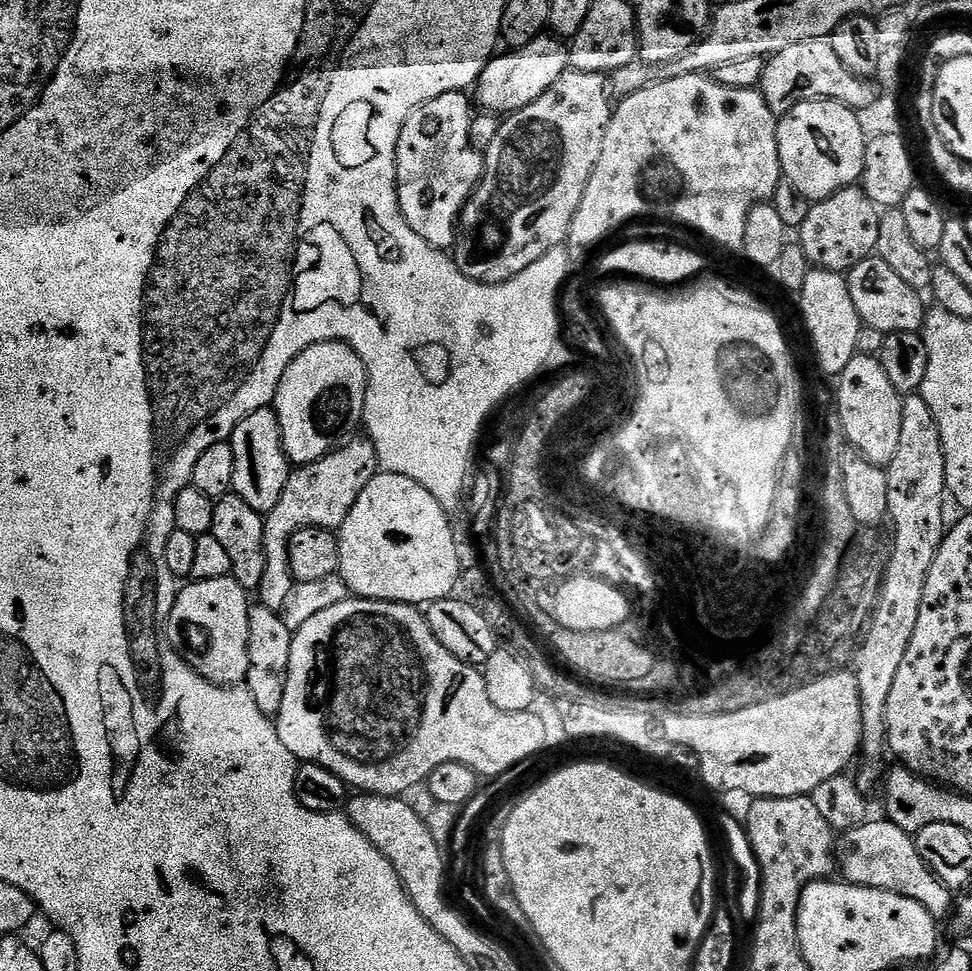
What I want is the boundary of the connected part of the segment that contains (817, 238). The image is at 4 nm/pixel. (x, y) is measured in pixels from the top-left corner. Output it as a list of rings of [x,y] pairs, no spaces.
[[[863,187],[843,188],[825,200],[813,203],[806,222],[798,229],[798,243],[809,265],[831,272],[847,274],[858,262],[875,253],[878,246],[878,222],[881,209],[864,193]]]

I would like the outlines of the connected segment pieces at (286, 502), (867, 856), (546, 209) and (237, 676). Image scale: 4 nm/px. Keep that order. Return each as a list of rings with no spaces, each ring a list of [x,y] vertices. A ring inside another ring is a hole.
[[[352,438],[327,456],[318,458],[318,462],[301,464],[289,471],[286,490],[282,490],[278,506],[274,506],[274,510],[264,516],[266,571],[262,573],[262,582],[258,589],[259,603],[265,604],[270,610],[283,613],[294,585],[288,557],[290,538],[294,538],[298,530],[307,528],[339,530],[342,522],[346,522],[346,514],[354,510],[358,494],[366,490],[379,468],[380,459],[375,444],[367,438]]]
[[[872,818],[839,833],[834,844],[834,851],[839,875],[847,883],[861,884],[867,888],[877,888],[894,894],[902,894],[906,898],[914,898],[914,902],[926,906],[928,913],[937,922],[944,922],[947,916],[953,915],[953,889],[946,887],[930,871],[922,854],[918,854],[915,839],[898,826],[894,826],[888,819]]]
[[[569,70],[562,74],[562,78],[558,78],[558,82],[554,82],[554,86],[550,86],[550,90],[546,90],[546,94],[542,94],[542,98],[538,98],[538,102],[530,102],[530,106],[511,113],[501,123],[498,138],[494,138],[494,142],[490,142],[490,146],[484,152],[484,179],[482,181],[485,189],[487,187],[500,188],[500,201],[496,204],[496,224],[488,224],[485,228],[478,229],[473,236],[461,235],[454,248],[456,265],[460,267],[462,274],[466,274],[466,278],[483,284],[501,284],[522,274],[522,270],[526,270],[526,266],[534,266],[534,262],[538,262],[538,258],[542,258],[550,250],[561,247],[567,241],[570,222],[574,222],[574,214],[582,202],[582,194],[586,194],[590,174],[594,174],[594,166],[602,155],[602,142],[606,138],[606,130],[610,126],[613,111],[614,104],[610,99],[610,80],[605,73]]]
[[[231,576],[226,578],[214,578],[213,580],[192,580],[179,589],[176,601],[170,610],[170,618],[166,625],[166,635],[169,644],[172,645],[180,657],[189,664],[202,678],[206,678],[211,684],[221,686],[240,686],[248,679],[250,670],[250,607],[249,593],[242,585],[233,580]]]

